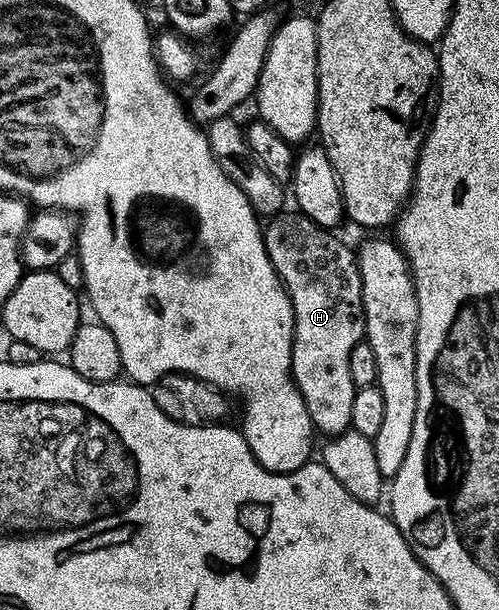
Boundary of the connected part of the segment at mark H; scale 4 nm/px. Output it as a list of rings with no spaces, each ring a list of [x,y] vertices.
[[[283,211],[265,225],[266,253],[285,288],[294,311],[294,345],[290,359],[290,375],[308,406],[310,421],[323,437],[333,438],[351,431],[352,398],[355,386],[348,361],[352,358],[352,346],[363,343],[366,334],[362,279],[353,251],[349,252],[327,229],[321,228],[307,216],[297,211]]]

